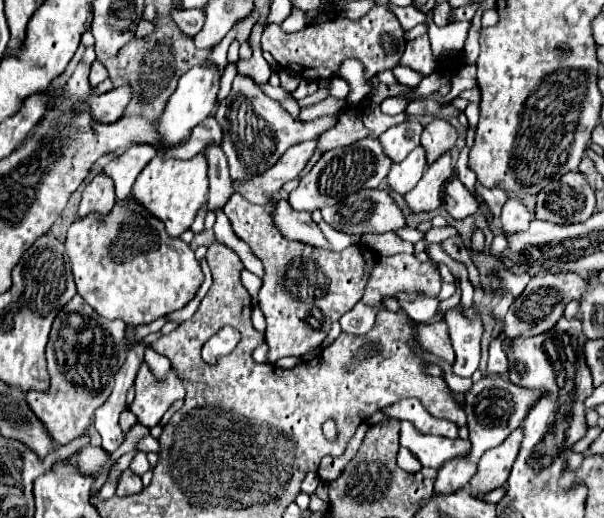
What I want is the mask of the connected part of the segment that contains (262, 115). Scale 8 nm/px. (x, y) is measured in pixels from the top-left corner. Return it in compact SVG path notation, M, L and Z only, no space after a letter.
M243 74L235 76L231 94L225 100L217 102L215 118L223 128L221 146L227 154L233 182L243 182L243 178L251 178L251 174L263 174L263 170L269 170L291 146L303 140L313 140L329 130L325 116L311 122L293 120L279 102L263 94L253 78Z

